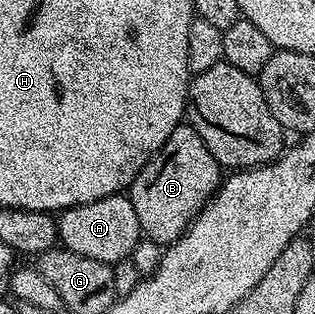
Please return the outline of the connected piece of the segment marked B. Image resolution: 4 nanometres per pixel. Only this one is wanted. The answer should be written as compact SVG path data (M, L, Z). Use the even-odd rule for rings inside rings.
M182 123L167 135L167 143L163 143L161 150L153 156L139 171L132 185L127 190L127 196L131 207L135 207L135 215L139 215L139 227L146 238L150 237L160 247L168 247L181 238L181 234L188 229L189 224L200 215L205 204L217 191L217 186L223 180L223 166L217 162L215 155L207 151L207 143L195 131L193 126Z

